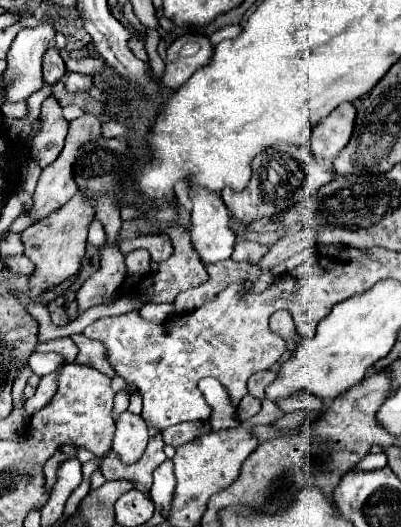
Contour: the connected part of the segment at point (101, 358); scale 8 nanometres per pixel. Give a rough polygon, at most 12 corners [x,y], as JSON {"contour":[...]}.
{"contour":[[73,335],[79,347],[77,361],[109,377],[117,377],[105,355],[105,345],[83,335]]}

